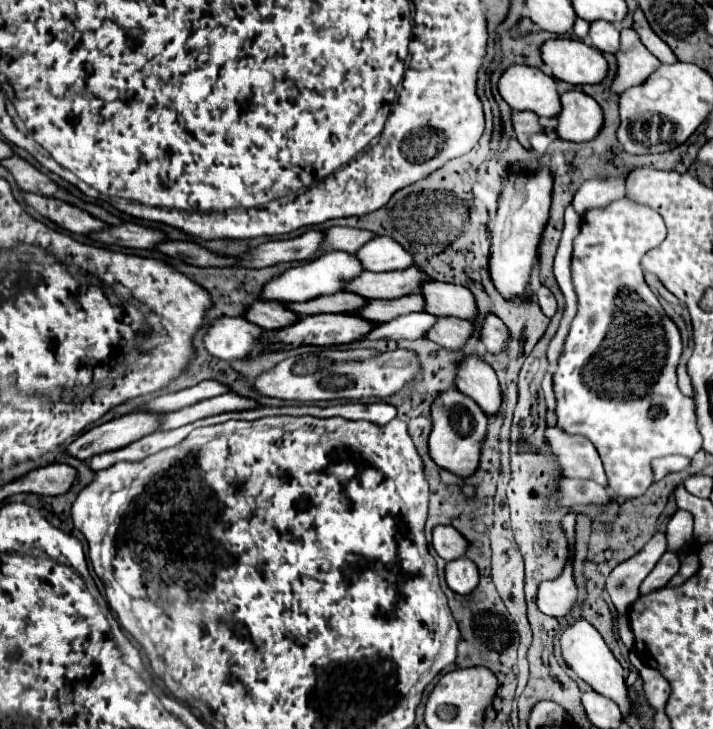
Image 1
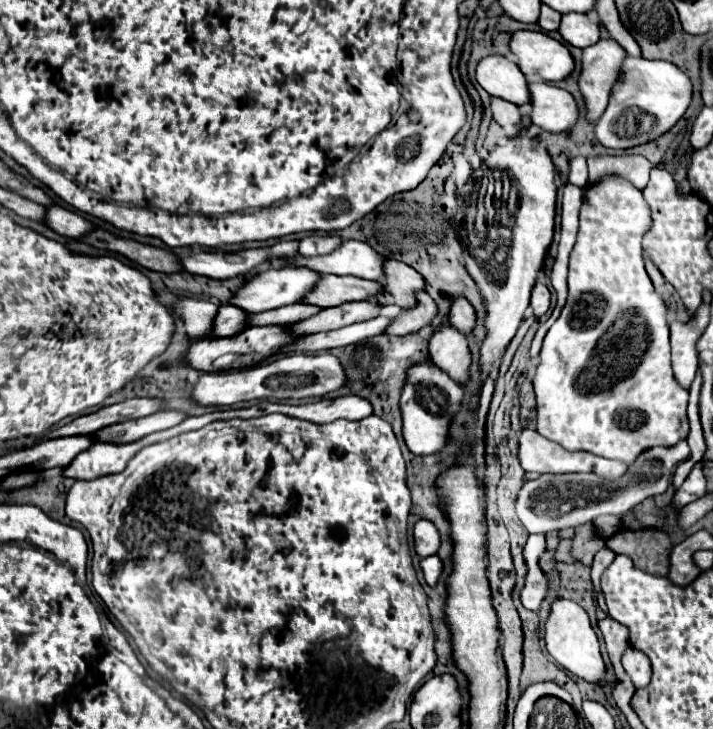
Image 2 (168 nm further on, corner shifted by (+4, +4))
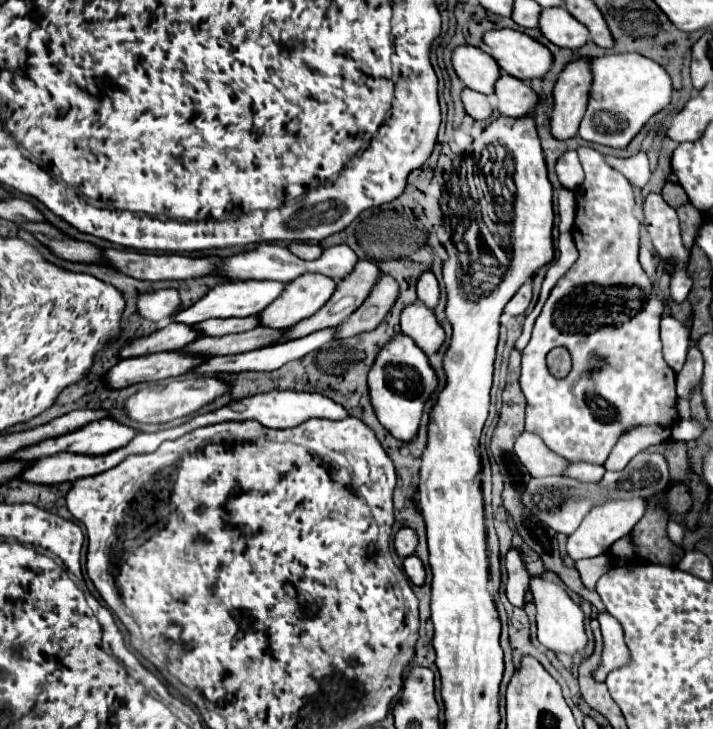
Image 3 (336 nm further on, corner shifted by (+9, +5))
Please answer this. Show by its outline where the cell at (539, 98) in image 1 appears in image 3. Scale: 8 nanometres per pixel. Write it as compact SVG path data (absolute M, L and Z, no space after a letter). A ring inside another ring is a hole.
M458 46L452 52L452 66L470 90L494 94L494 80L498 80L500 68L486 52L476 46Z

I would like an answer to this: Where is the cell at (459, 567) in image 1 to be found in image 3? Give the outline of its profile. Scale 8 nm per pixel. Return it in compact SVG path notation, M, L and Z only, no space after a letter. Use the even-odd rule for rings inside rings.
M416 554L404 558L404 572L412 584L416 584L416 586L424 584L424 566Z

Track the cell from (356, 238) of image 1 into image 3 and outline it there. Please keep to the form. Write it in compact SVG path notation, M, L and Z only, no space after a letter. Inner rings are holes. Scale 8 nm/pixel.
M294 242L290 244L290 252L296 254L302 260L318 260L322 254L322 248L318 244L306 244L306 242Z

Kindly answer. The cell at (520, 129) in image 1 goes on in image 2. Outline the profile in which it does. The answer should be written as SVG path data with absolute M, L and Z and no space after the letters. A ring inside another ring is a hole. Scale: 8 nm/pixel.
M493 97L491 99L491 109L493 109L493 119L501 127L505 127L505 125L519 125L519 121L521 121L521 111L513 103L507 103L503 99Z

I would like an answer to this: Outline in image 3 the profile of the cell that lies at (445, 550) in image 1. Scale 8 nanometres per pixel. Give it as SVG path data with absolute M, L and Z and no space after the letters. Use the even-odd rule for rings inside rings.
M400 528L394 536L394 550L400 558L414 554L416 544L418 544L418 538L416 538L416 532L412 528Z

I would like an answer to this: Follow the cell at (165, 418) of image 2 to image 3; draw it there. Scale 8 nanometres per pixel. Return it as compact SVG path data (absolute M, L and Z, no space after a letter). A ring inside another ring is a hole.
M104 418L104 420L96 420L96 422L90 422L74 432L68 432L68 434L62 434L62 436L54 436L54 438L46 438L38 444L32 444L32 446L26 446L22 448L22 452L14 452L10 458L12 460L20 460L20 462L34 462L38 458L44 458L44 456L50 456L50 454L58 454L58 452L72 452L72 454L86 454L86 456L100 456L100 454L108 454L116 448L122 448L126 446L132 438L136 436L136 432L128 426L122 426L118 424L116 420L110 420L110 418Z

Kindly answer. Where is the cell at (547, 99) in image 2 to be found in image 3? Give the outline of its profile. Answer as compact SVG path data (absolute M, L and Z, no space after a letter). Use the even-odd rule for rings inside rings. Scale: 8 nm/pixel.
M506 72L500 74L494 86L496 96L496 110L502 116L518 118L524 114L530 114L536 108L536 94L530 86L516 80L514 76L506 76Z

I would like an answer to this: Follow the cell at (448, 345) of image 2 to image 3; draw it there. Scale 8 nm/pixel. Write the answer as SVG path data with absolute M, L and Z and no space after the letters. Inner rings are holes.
M418 302L404 306L400 314L400 328L402 334L410 336L426 354L434 354L446 340L442 326L434 318L434 312Z

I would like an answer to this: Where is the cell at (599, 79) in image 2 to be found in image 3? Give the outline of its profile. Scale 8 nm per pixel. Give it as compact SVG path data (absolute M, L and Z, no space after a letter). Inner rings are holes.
M588 60L570 62L558 76L552 96L554 110L550 114L550 134L556 140L568 140L578 134L578 124L586 112L586 94L590 92L592 76Z

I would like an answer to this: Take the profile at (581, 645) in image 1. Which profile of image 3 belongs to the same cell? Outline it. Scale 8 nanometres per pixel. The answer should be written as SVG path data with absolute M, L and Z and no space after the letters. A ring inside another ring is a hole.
M530 576L528 590L536 604L536 624L538 624L540 644L550 648L552 652L564 652L568 656L584 650L584 646L586 646L584 612L572 602L568 592L550 580L542 580L540 576Z

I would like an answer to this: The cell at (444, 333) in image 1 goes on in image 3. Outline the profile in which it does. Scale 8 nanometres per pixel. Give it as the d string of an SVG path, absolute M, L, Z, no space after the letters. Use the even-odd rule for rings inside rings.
M380 276L370 294L366 296L364 304L356 308L342 324L338 324L334 338L350 338L366 330L374 330L384 316L390 310L390 304L394 304L394 296L398 294L398 284L390 280L390 276Z

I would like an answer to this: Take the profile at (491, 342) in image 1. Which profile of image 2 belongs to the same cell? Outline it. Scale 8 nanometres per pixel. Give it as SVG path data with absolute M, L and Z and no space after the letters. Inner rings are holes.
M457 297L453 301L453 305L451 305L451 325L457 331L461 331L463 335L473 333L473 329L477 325L477 311L465 297Z

